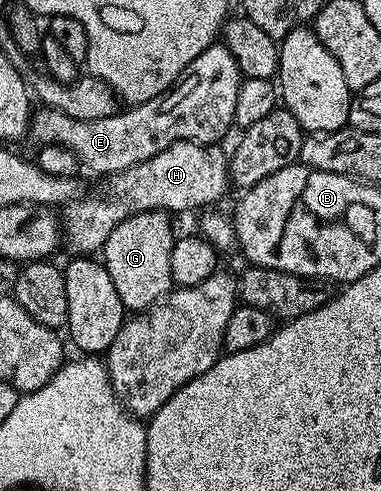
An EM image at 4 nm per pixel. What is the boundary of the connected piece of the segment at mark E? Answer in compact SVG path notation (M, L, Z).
M214 43L206 51L202 51L202 55L194 59L194 63L184 68L183 76L171 89L159 93L154 99L141 105L121 108L106 119L70 119L70 115L62 115L62 111L37 108L30 121L30 137L33 137L40 147L60 145L64 149L69 149L81 166L92 173L104 173L103 175L121 173L134 167L134 163L146 163L146 159L154 159L158 151L166 151L166 147L179 141L196 141L200 145L223 142L228 128L233 128L236 119L234 106L238 103L241 80L242 74L234 55L230 55L230 51L223 43Z

